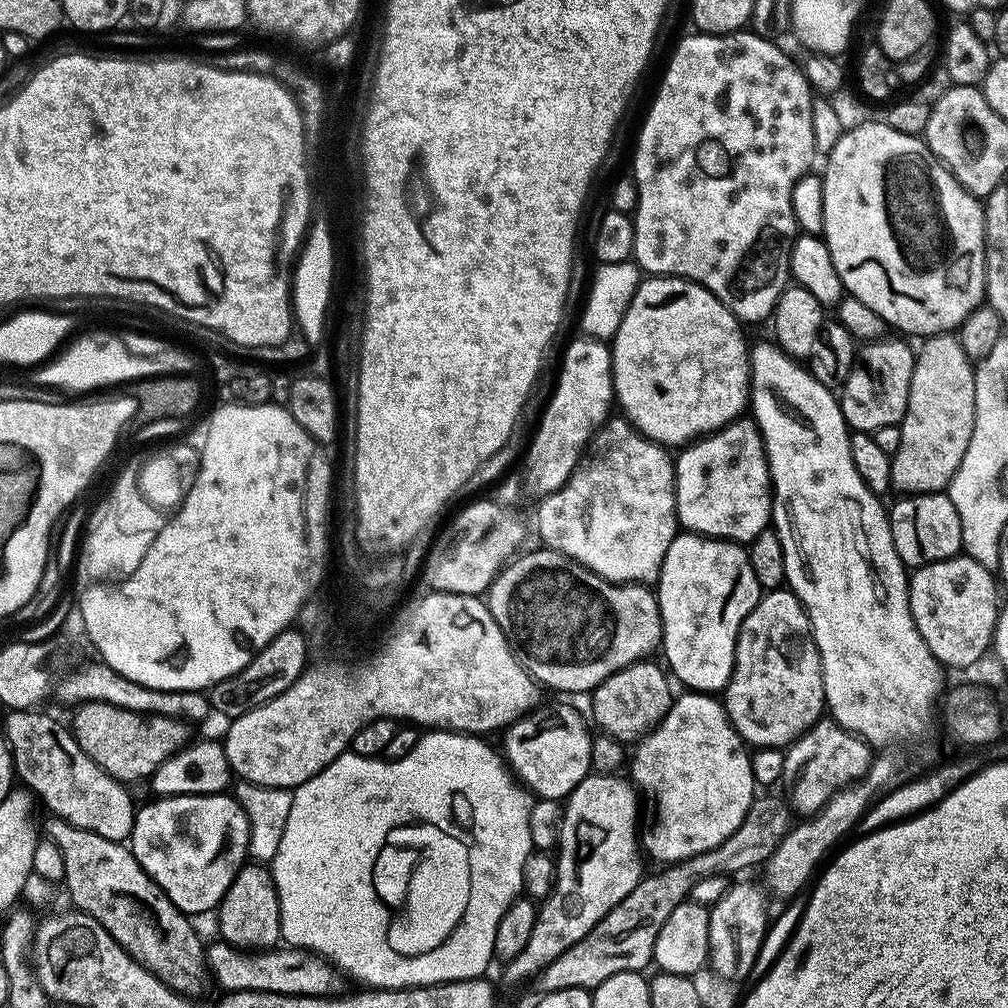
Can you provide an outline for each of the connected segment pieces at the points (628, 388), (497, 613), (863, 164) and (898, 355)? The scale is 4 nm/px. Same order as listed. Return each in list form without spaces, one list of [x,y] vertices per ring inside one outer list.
[[[649,275],[641,279],[638,290],[634,298],[630,298],[630,306],[622,318],[622,326],[618,326],[616,335],[610,341],[612,350],[612,391],[615,403],[621,408],[623,415],[629,424],[639,429],[644,436],[657,444],[665,446],[687,446],[713,432],[719,428],[725,428],[745,411],[749,403],[748,382],[750,379],[750,340],[744,337],[741,321],[737,320],[732,311],[718,299],[710,290],[706,290],[702,285],[694,283],[692,280],[685,280],[683,276],[657,276]]]
[[[540,546],[537,552],[525,551],[517,555],[507,566],[501,568],[500,573],[493,580],[486,593],[486,603],[494,622],[502,630],[502,634],[508,640],[512,653],[516,655],[516,661],[525,668],[537,685],[553,688],[556,692],[584,692],[591,693],[602,681],[610,678],[618,670],[622,670],[631,664],[637,664],[640,660],[651,657],[652,651],[661,647],[664,638],[664,627],[660,617],[660,607],[656,601],[656,593],[651,587],[643,584],[613,584],[611,580],[603,580],[597,572],[591,572],[578,561],[570,559],[566,554],[555,552],[550,547]]]
[[[883,120],[868,121],[864,125],[844,131],[838,138],[838,146],[827,152],[825,160],[828,161],[824,164],[824,172],[822,171],[822,218],[824,219],[822,239],[830,250],[830,258],[834,258],[834,270],[838,270],[838,278],[842,278],[845,293],[858,298],[858,302],[870,306],[870,310],[874,310],[874,314],[882,317],[889,329],[897,328],[900,331],[897,333],[907,334],[909,337],[920,336],[919,338],[936,336],[939,332],[955,333],[967,316],[974,309],[981,307],[986,300],[983,203],[952,177],[951,172],[932,155],[932,151],[921,137],[898,134],[898,130],[894,130]]]
[[[881,338],[859,345],[850,374],[839,389],[840,409],[852,432],[871,434],[882,426],[897,426],[906,414],[910,378],[916,361],[914,348],[907,344],[907,339],[888,339]]]

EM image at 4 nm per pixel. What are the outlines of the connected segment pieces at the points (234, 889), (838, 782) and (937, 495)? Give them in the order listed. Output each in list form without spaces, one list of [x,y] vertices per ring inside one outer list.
[[[248,862],[230,882],[230,890],[221,898],[219,939],[241,950],[272,950],[281,943],[280,907],[271,871],[263,863]]]
[[[821,718],[810,730],[806,730],[803,734],[790,745],[787,745],[784,752],[784,779],[783,787],[788,787],[786,791],[787,799],[790,801],[791,807],[797,813],[815,814],[823,808],[826,801],[831,796],[835,796],[841,788],[860,779],[866,775],[868,769],[872,767],[874,752],[869,745],[854,732],[848,732],[842,725],[836,723],[831,718]]]
[[[921,492],[908,494],[897,502],[888,512],[888,525],[894,538],[894,550],[898,550],[898,558],[905,569],[915,570],[923,564],[933,564],[939,560],[948,560],[957,555],[962,548],[962,522],[958,518],[958,510],[954,510],[954,502],[944,492]]]

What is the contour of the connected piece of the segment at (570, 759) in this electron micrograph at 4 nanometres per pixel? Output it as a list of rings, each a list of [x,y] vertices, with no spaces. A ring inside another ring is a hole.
[[[548,704],[545,708],[537,706],[525,712],[519,720],[509,724],[503,736],[502,755],[509,769],[529,793],[537,792],[544,800],[563,801],[575,790],[578,782],[582,782],[592,772],[590,750],[592,749],[593,733],[588,732],[583,718],[568,704]]]

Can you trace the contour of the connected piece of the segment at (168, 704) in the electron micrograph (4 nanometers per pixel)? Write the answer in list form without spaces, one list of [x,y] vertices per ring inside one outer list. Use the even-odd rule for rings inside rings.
[[[95,662],[89,668],[76,672],[72,676],[72,692],[80,698],[95,698],[122,706],[122,710],[134,710],[144,712],[147,716],[169,716],[175,720],[193,722],[192,720],[204,720],[210,716],[210,700],[204,692],[191,692],[190,690],[154,690],[142,686],[138,682],[130,682],[122,674],[118,674],[113,668],[103,662]]]

